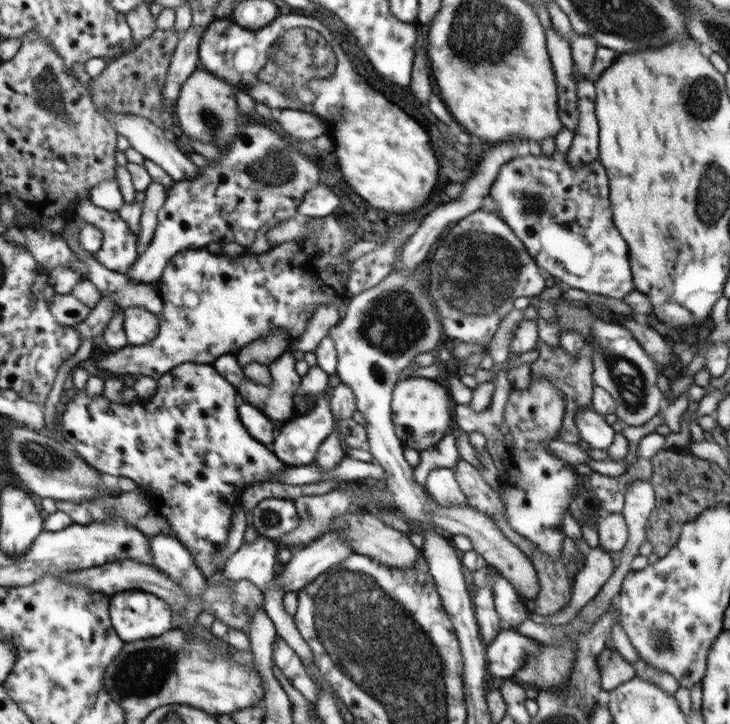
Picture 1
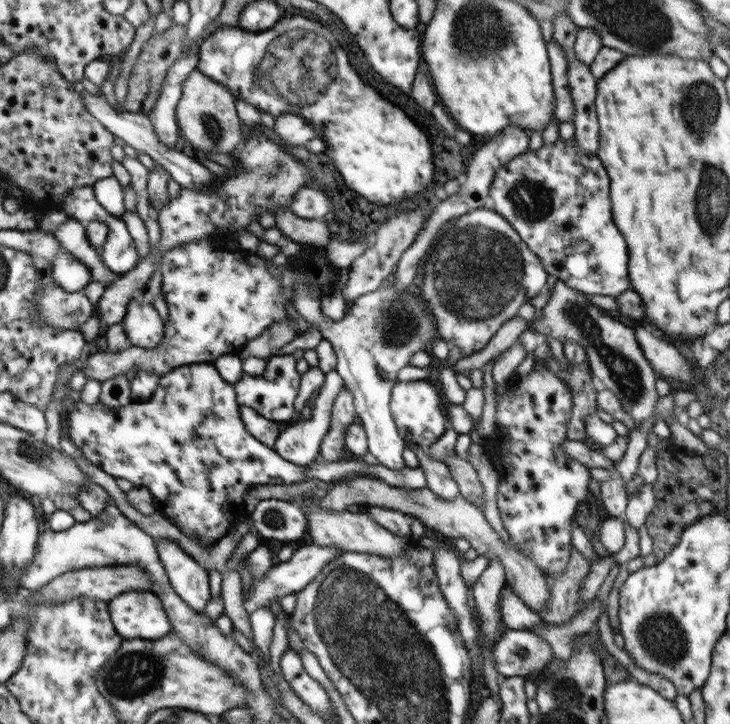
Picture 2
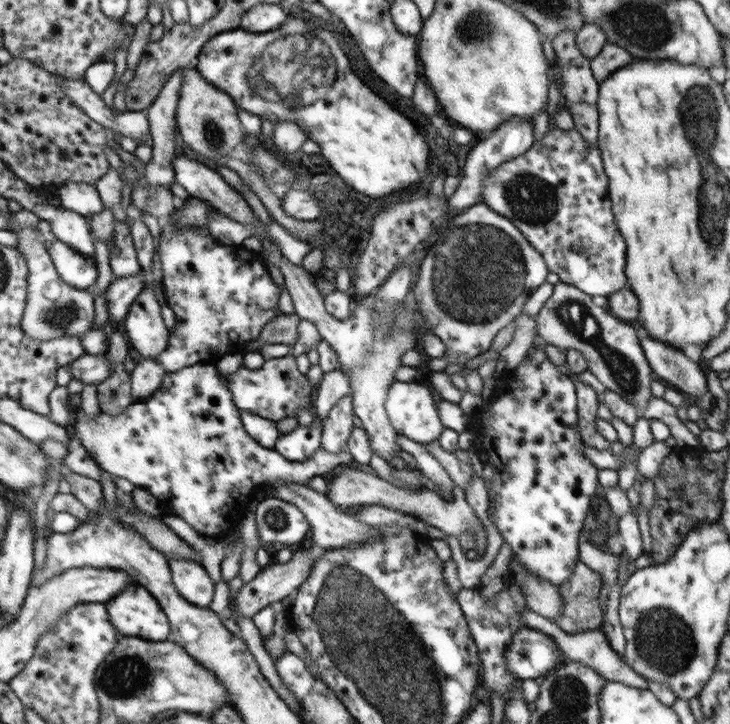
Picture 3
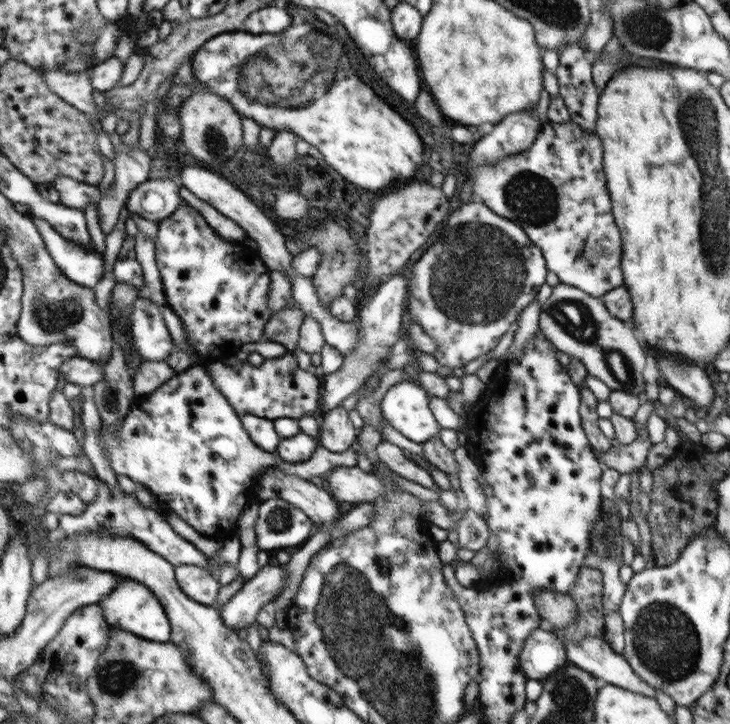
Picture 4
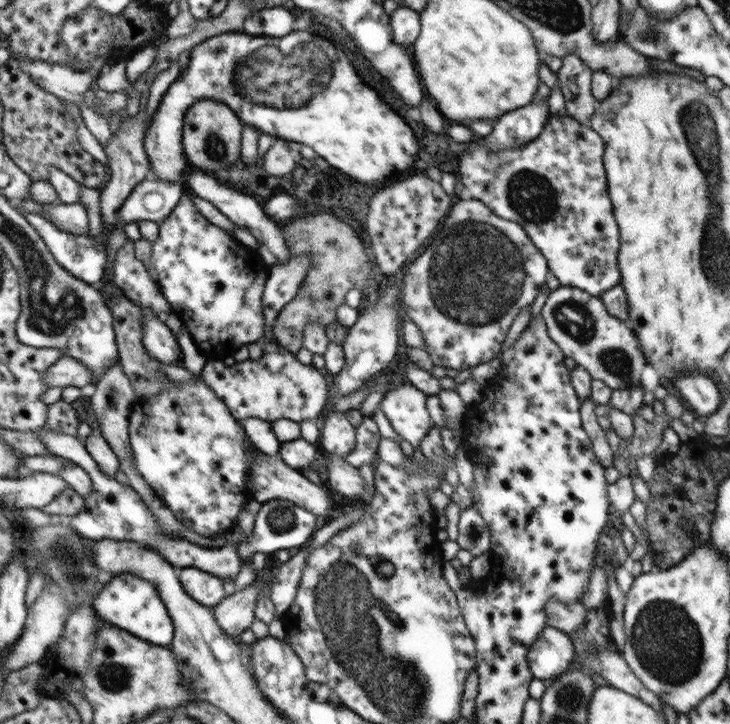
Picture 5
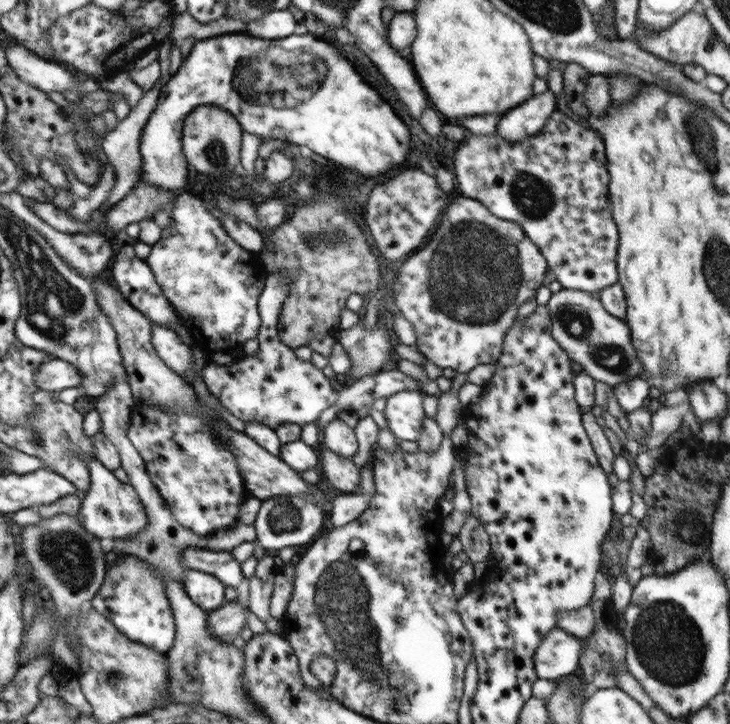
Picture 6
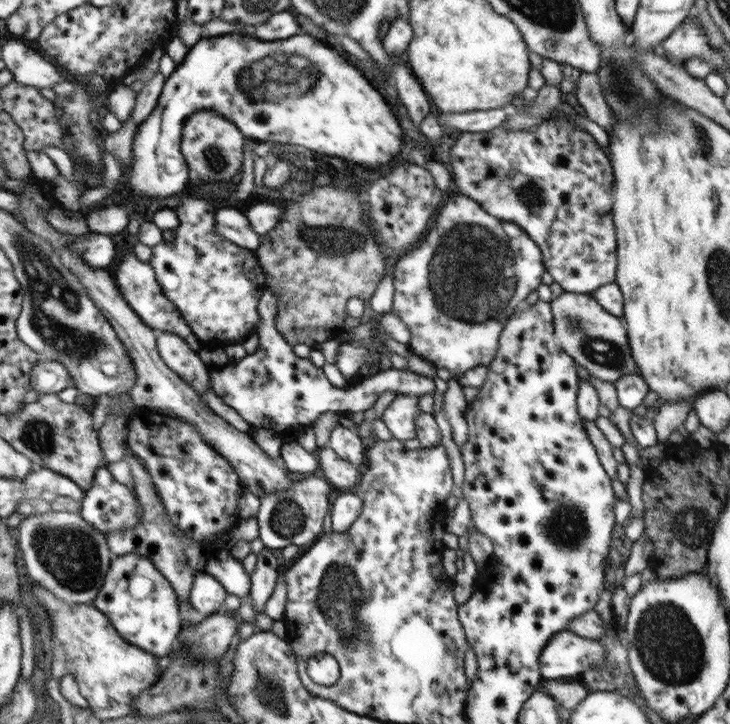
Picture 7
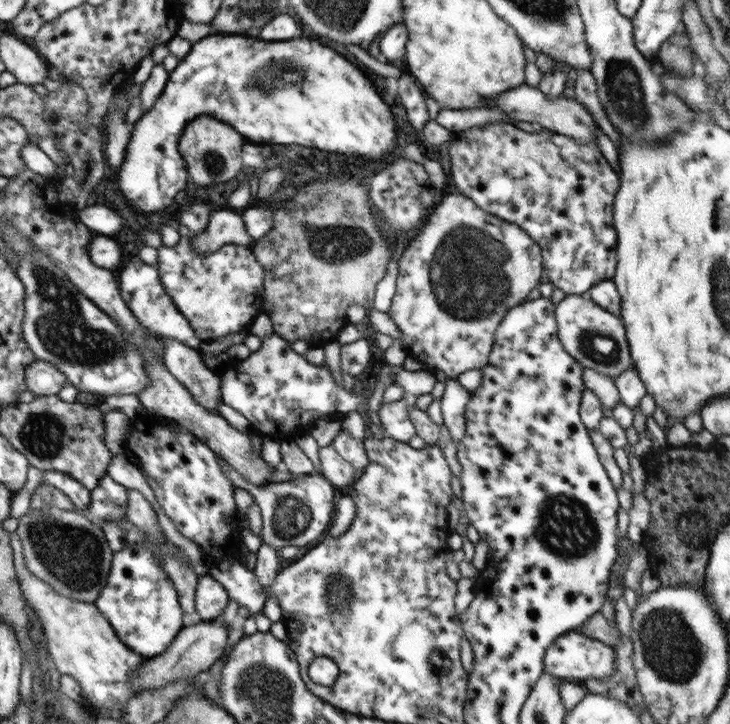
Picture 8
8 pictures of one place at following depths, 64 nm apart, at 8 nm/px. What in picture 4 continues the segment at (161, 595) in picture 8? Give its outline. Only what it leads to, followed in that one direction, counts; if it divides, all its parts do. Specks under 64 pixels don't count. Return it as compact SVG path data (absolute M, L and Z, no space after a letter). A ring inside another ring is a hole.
M128 578L118 579L110 594L102 597L97 604L103 609L104 618L113 629L134 633L151 642L171 642L172 628L167 614L156 595L145 584Z

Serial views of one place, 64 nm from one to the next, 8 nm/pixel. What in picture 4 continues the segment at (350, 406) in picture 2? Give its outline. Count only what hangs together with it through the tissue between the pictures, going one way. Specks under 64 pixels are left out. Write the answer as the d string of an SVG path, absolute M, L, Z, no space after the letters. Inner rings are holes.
M340 406L319 415L320 445L330 452L338 453L351 449L356 441L356 430L348 417L349 412Z

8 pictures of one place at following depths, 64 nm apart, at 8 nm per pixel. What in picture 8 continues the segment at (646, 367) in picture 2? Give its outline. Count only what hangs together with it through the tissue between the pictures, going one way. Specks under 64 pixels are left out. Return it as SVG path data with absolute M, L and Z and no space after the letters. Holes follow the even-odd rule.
M587 294L565 295L564 300L555 305L558 336L568 351L583 369L592 368L600 374L610 376L612 380L624 370L634 369L629 353L625 326L620 317L604 310Z

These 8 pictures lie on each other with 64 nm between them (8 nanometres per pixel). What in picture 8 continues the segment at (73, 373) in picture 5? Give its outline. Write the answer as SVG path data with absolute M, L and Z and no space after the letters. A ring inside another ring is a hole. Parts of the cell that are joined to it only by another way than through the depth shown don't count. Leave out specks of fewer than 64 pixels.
M36 360L27 368L28 391L35 396L58 395L68 383L61 371L45 361Z

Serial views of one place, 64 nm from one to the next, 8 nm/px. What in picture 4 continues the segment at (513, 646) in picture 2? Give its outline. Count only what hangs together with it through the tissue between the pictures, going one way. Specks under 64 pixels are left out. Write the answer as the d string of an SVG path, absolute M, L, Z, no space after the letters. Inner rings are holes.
M536 629L524 641L524 649L520 651L517 664L528 679L542 682L552 673L566 667L567 650L562 639L554 631Z

